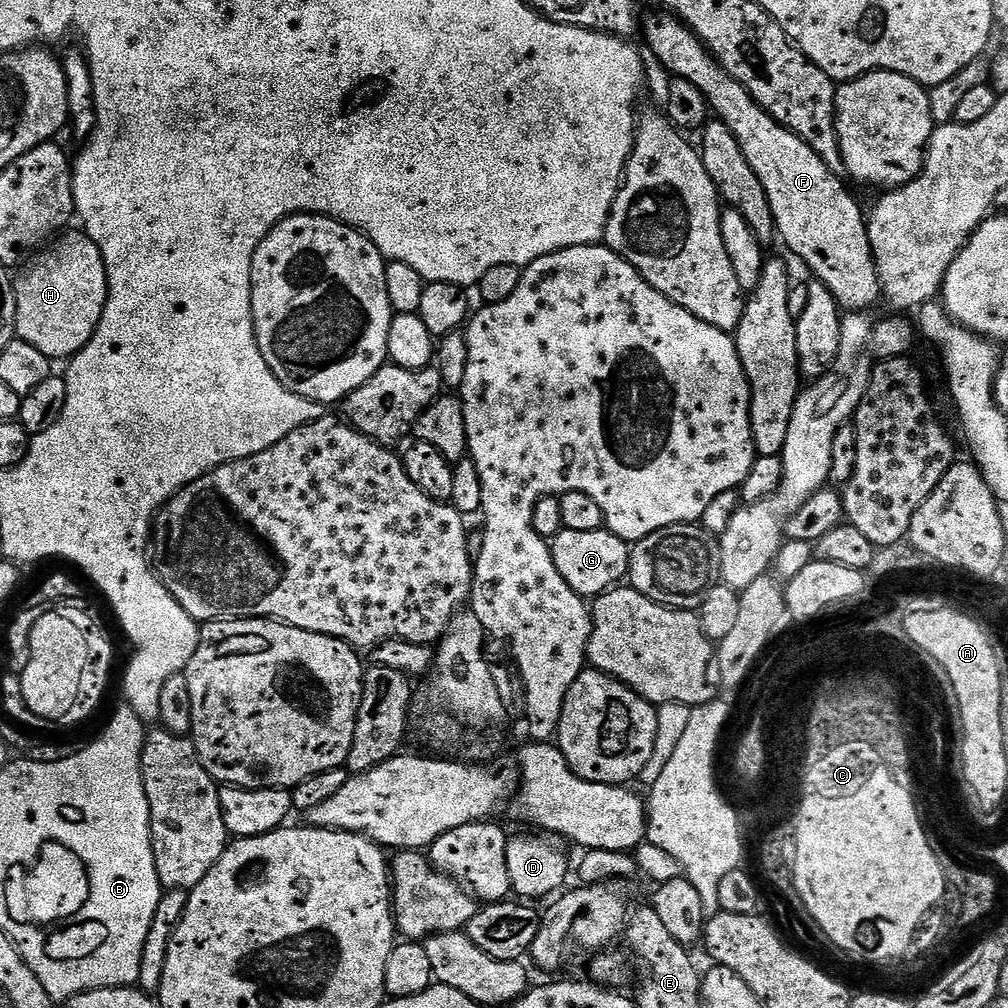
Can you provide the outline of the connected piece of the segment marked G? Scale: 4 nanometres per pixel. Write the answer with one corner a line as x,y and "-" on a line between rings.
607,527
598,530
570,530
564,528
551,537
550,547
558,574
566,578
566,586
585,598
601,596
609,588
617,587
628,575
628,563
632,557
629,541
615,536

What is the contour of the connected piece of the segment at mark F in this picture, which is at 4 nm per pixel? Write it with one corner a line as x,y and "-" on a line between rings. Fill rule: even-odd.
656,10
642,24
642,36
648,39
648,48
664,63
664,68
673,77
698,86
708,103
711,115
721,120
738,138
750,170
758,174
762,190
770,202
774,214
776,235
812,271
815,279
821,280
834,294
841,309
848,312
869,310
880,302
880,279
876,259
868,237
866,212
848,193
841,177
822,162
822,158
798,134
783,128
752,95
712,57
708,47
692,33
684,21
667,10

